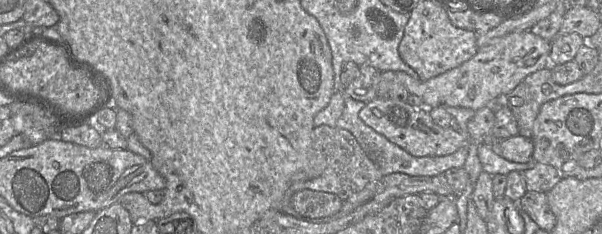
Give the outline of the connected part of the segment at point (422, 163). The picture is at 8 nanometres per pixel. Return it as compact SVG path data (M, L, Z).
M344 93L345 106L341 117L336 123L337 128L350 131L356 138L366 155L378 166L383 175L404 173L410 176L435 176L451 168L463 167L468 155L468 147L463 146L456 152L445 156L415 157L400 146L389 141L385 136L377 133L366 125L359 117L359 112L366 103L358 101Z

